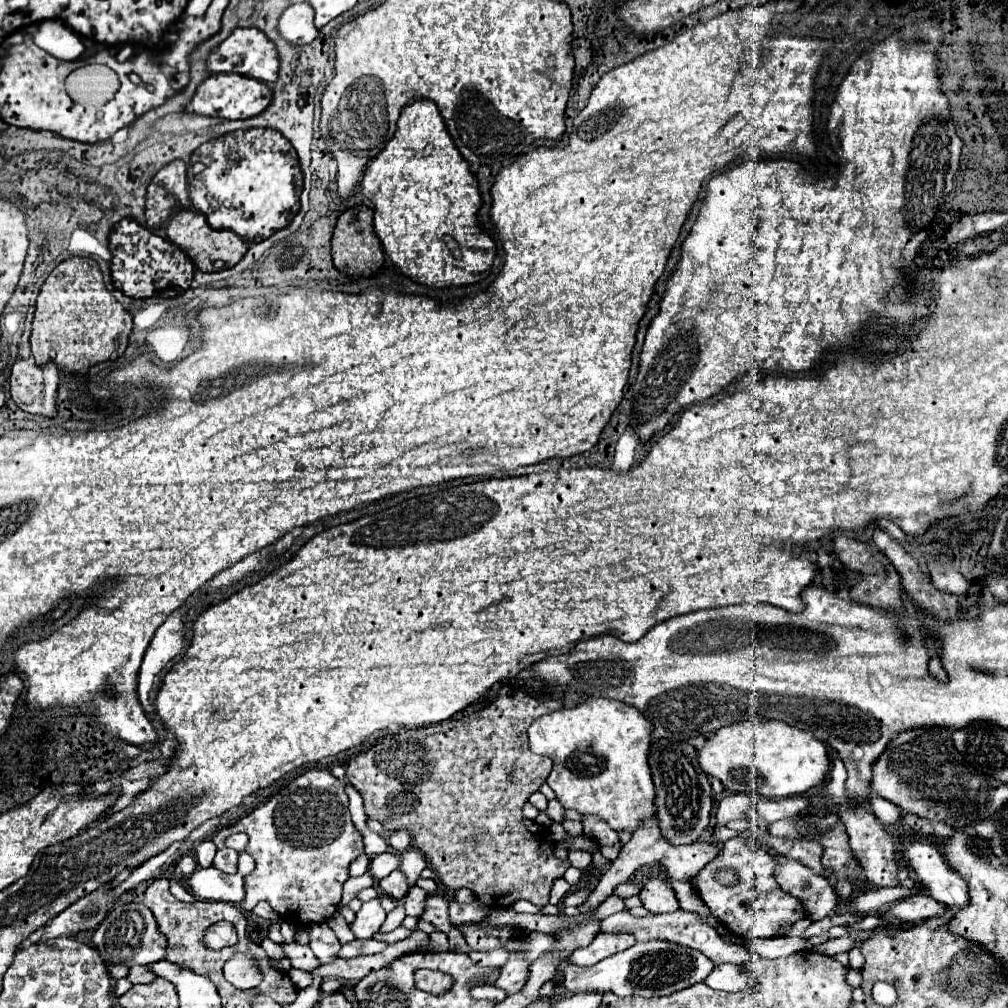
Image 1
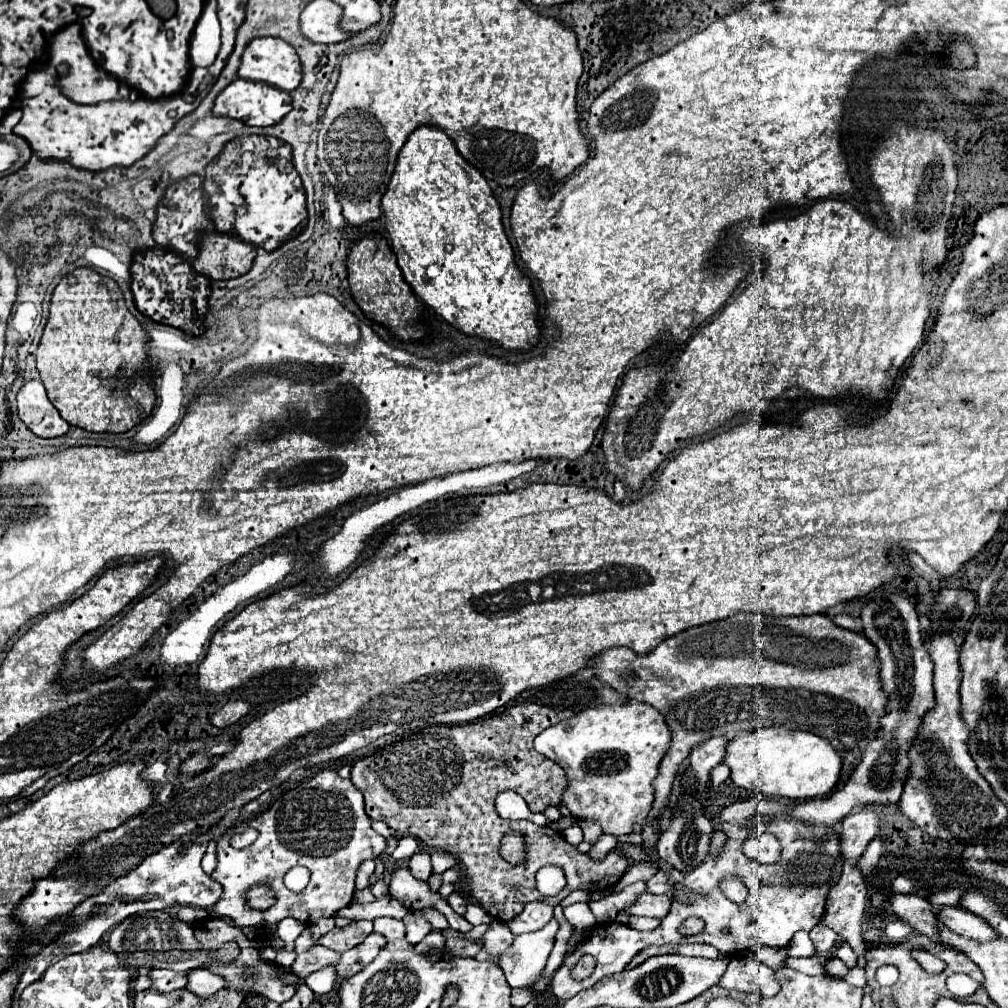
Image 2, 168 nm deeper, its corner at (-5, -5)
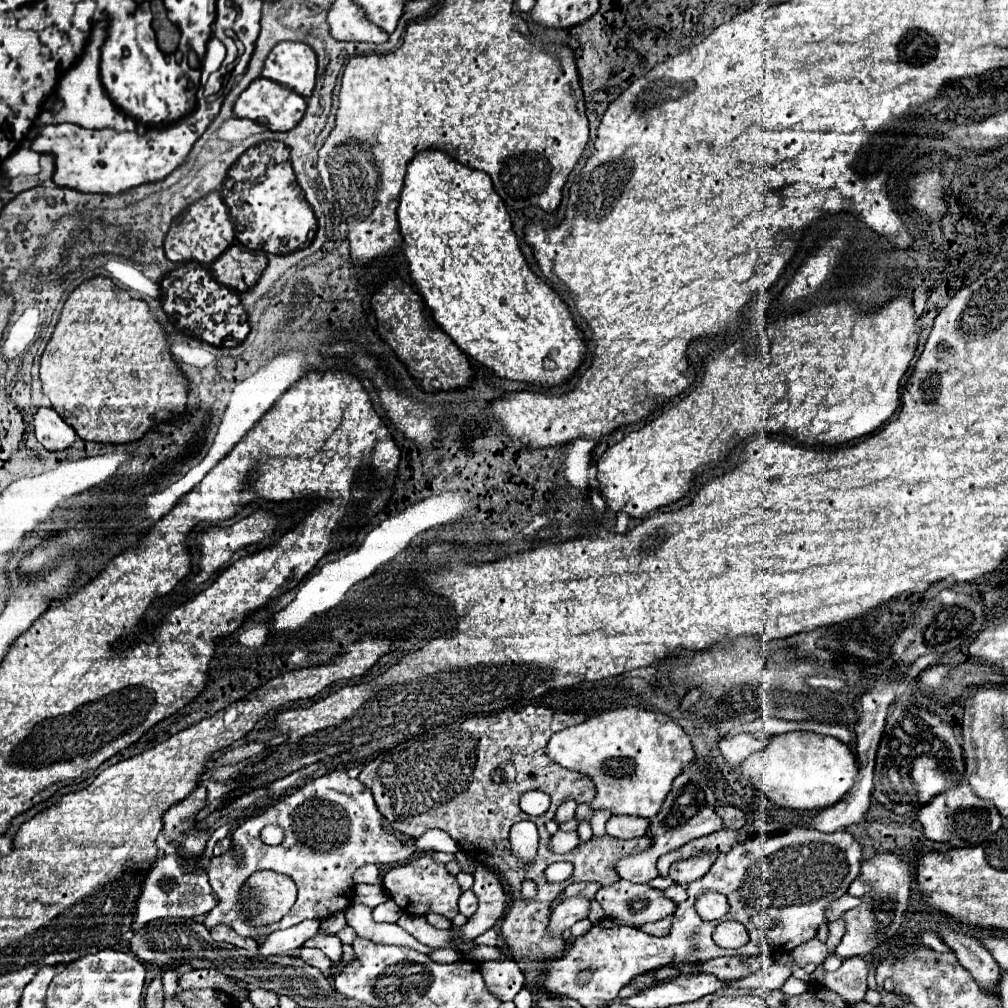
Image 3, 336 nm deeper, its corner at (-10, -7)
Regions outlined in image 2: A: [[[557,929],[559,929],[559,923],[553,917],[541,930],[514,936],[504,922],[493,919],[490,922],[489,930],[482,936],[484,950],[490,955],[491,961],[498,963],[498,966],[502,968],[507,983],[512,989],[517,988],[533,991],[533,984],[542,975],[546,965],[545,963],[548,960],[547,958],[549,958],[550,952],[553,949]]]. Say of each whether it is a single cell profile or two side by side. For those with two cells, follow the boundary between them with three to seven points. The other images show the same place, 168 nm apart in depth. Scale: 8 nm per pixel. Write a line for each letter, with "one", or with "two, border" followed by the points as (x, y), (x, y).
A: two, border (514, 936), (498, 957), (498, 963)

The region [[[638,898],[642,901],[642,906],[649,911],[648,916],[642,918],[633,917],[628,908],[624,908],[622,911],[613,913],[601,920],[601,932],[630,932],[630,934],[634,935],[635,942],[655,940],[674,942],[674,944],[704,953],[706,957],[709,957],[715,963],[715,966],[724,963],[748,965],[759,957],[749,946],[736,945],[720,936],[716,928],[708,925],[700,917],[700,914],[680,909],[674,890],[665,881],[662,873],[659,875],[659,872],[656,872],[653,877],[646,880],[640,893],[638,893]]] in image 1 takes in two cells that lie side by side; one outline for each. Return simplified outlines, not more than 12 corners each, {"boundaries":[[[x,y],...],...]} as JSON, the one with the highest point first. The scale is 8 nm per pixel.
{"boundaries":[[[659,872],[638,898],[649,914],[680,909],[674,890]],[[624,908],[601,932],[630,932],[704,953],[715,963],[748,965],[749,946],[720,936],[700,914],[682,909],[633,917]]]}

